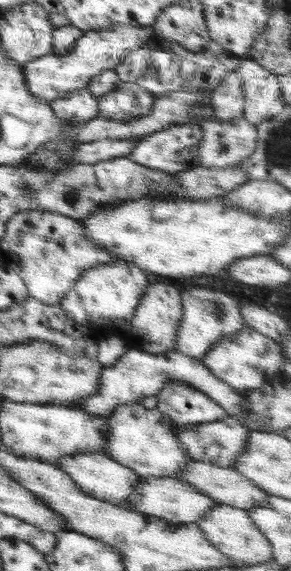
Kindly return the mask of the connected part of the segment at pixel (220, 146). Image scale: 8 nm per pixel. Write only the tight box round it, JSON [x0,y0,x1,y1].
[198,118,257,169]

